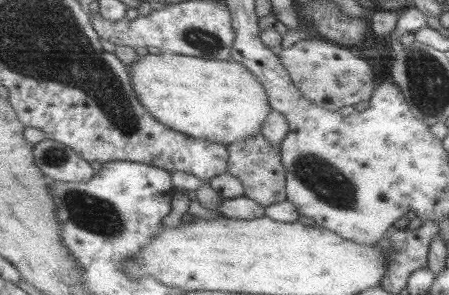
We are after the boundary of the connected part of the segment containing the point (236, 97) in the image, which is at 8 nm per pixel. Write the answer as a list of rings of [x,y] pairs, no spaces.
[[[162,52],[162,55],[141,55],[133,64],[132,74],[140,102],[163,123],[194,138],[225,145],[249,140],[257,134],[263,134],[264,125],[275,111],[266,85],[247,66],[236,60],[225,61]]]

